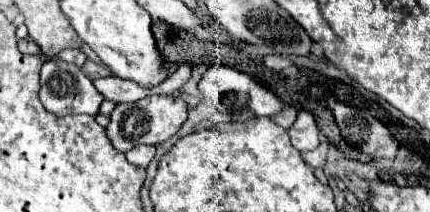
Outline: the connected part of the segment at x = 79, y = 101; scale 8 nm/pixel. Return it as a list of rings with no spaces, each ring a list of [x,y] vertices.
[[[48,59],[40,69],[40,101],[50,113],[54,113],[56,117],[64,117],[72,113],[96,115],[104,99],[94,89],[92,81],[80,71],[80,67],[74,67],[72,63],[58,63],[56,59]]]

